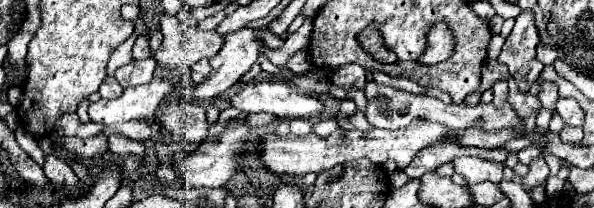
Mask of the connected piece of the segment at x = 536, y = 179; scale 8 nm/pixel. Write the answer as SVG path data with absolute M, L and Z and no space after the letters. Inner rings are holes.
M538 157L530 163L530 173L524 177L524 189L532 189L540 183L546 183L548 177L548 165L544 157ZM536 161L536 163L534 163Z

